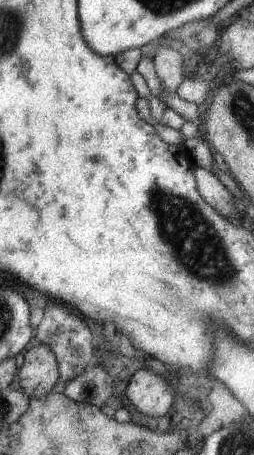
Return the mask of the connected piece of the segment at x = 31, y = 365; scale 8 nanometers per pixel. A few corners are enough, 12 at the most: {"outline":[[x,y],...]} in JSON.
{"outline":[[46,345],[18,366],[29,398],[57,389],[58,363]]}

